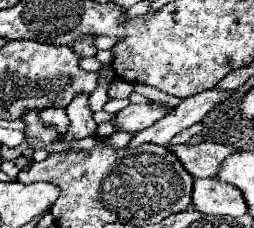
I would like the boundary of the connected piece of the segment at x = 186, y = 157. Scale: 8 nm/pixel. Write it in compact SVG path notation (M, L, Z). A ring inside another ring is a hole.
M200 143L200 145L180 145L172 153L182 161L184 169L192 177L218 177L218 171L222 167L222 161L238 149L230 145L218 145L218 143Z

